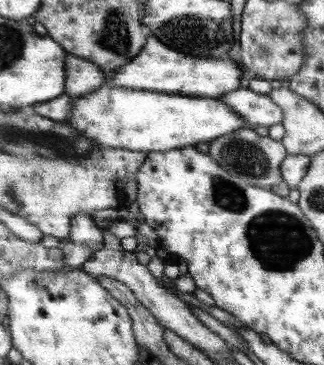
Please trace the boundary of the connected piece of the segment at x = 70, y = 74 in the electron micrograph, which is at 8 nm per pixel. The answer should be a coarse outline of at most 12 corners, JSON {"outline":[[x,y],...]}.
{"outline":[[83,58],[64,59],[65,94],[101,87],[102,69]]}

